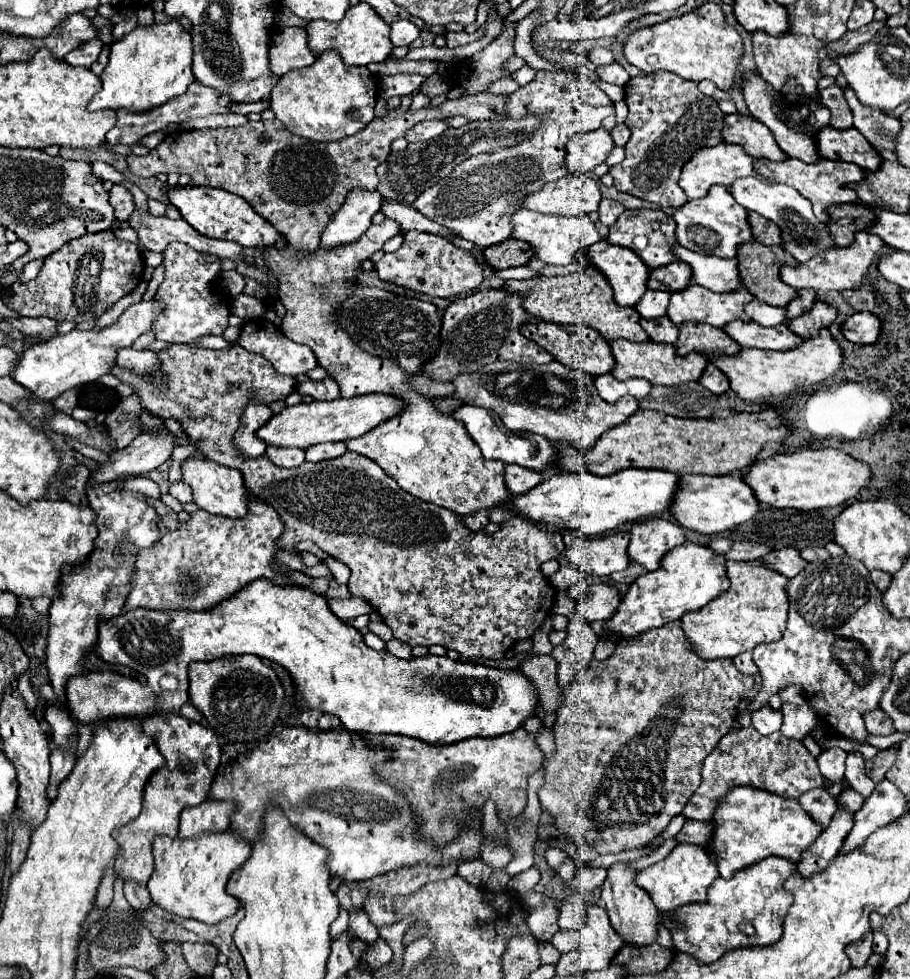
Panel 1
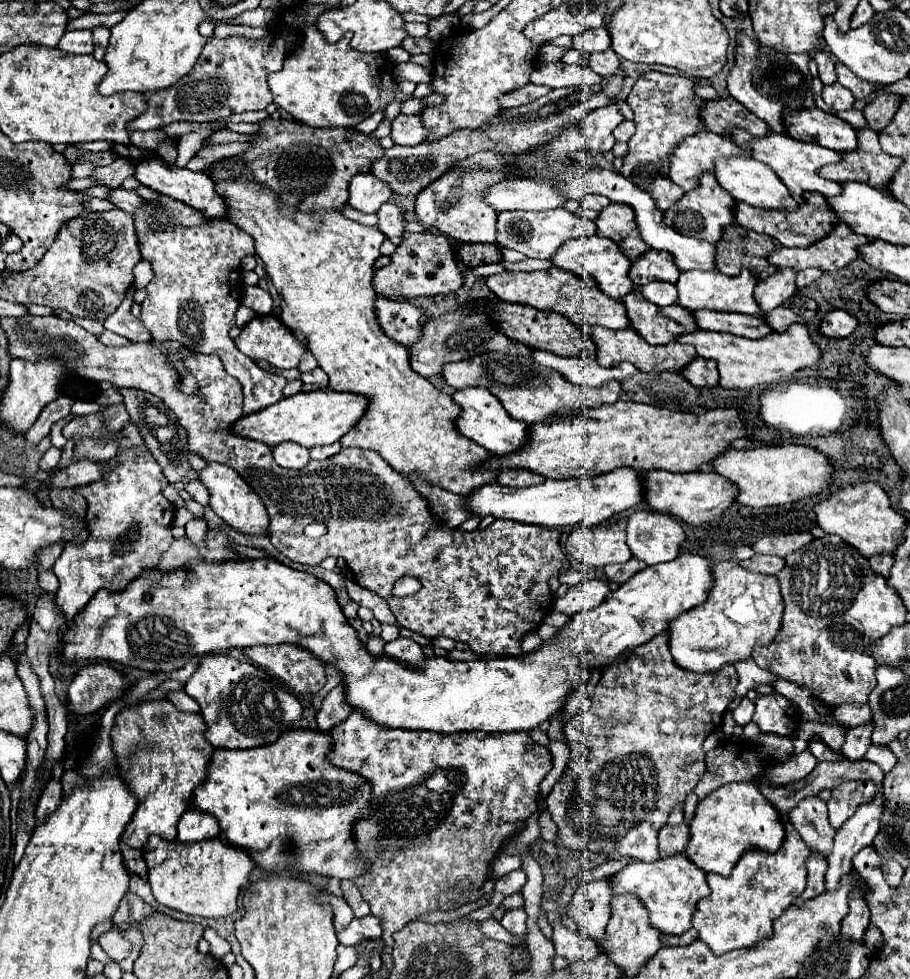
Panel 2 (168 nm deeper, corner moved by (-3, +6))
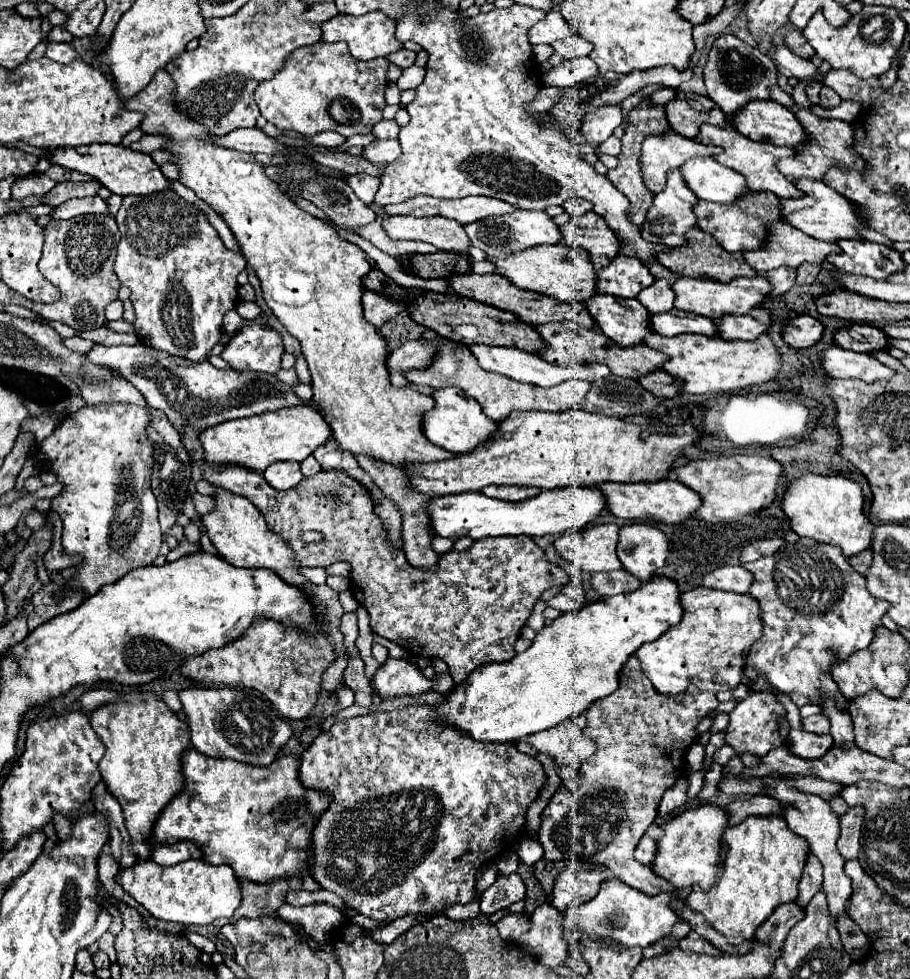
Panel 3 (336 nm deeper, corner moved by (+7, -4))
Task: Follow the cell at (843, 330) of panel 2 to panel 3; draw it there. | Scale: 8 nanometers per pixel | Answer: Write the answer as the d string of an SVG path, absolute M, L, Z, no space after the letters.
M801 314L789 322L783 338L791 348L811 348L823 338L823 332L825 326L817 318Z

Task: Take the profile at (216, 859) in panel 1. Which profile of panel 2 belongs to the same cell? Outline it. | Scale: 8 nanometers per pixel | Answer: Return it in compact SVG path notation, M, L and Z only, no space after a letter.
M149 836L143 846L143 860L147 864L147 876L153 896L159 904L179 910L183 914L195 914L205 918L229 916L237 910L237 896L249 882L249 874L255 868L253 860L241 848L215 840L201 840L199 844L175 844L165 842L159 836Z

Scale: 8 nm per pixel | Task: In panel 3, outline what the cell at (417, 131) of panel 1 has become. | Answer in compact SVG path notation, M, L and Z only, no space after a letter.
M375 140L363 150L363 158L373 164L389 164L401 156L399 140Z

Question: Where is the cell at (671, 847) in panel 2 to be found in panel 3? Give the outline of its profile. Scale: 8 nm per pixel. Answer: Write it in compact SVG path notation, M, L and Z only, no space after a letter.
M643 836L637 850L635 850L635 856L641 864L653 864L653 858L657 856L657 842L651 838L651 836Z

